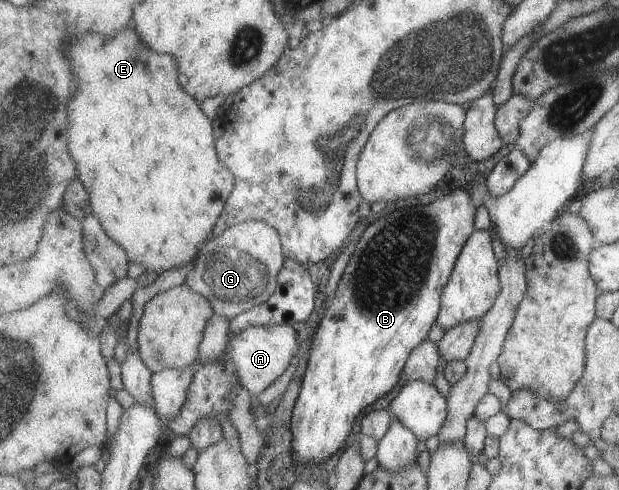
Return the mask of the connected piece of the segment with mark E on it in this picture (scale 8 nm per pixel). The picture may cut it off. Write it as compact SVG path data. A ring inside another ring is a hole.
M126 30L126 32L118 34L114 40L108 40L98 33L86 33L84 36L79 35L71 39L65 47L70 48L68 52L71 61L74 62L76 74L82 78L82 88L84 88L84 92L78 92L78 96L70 101L70 106L67 108L71 120L70 152L77 161L78 179L86 186L95 216L101 221L108 236L126 248L130 262L146 266L148 271L153 270L160 274L192 262L194 258L198 258L202 244L207 243L210 234L214 232L222 212L225 211L226 202L234 191L236 182L234 174L225 163L221 162L218 155L213 120L202 110L202 102L194 96L190 96L190 93L186 92L180 84L177 57L170 53L156 52L149 45L146 46L136 30L132 30L132 32Z

